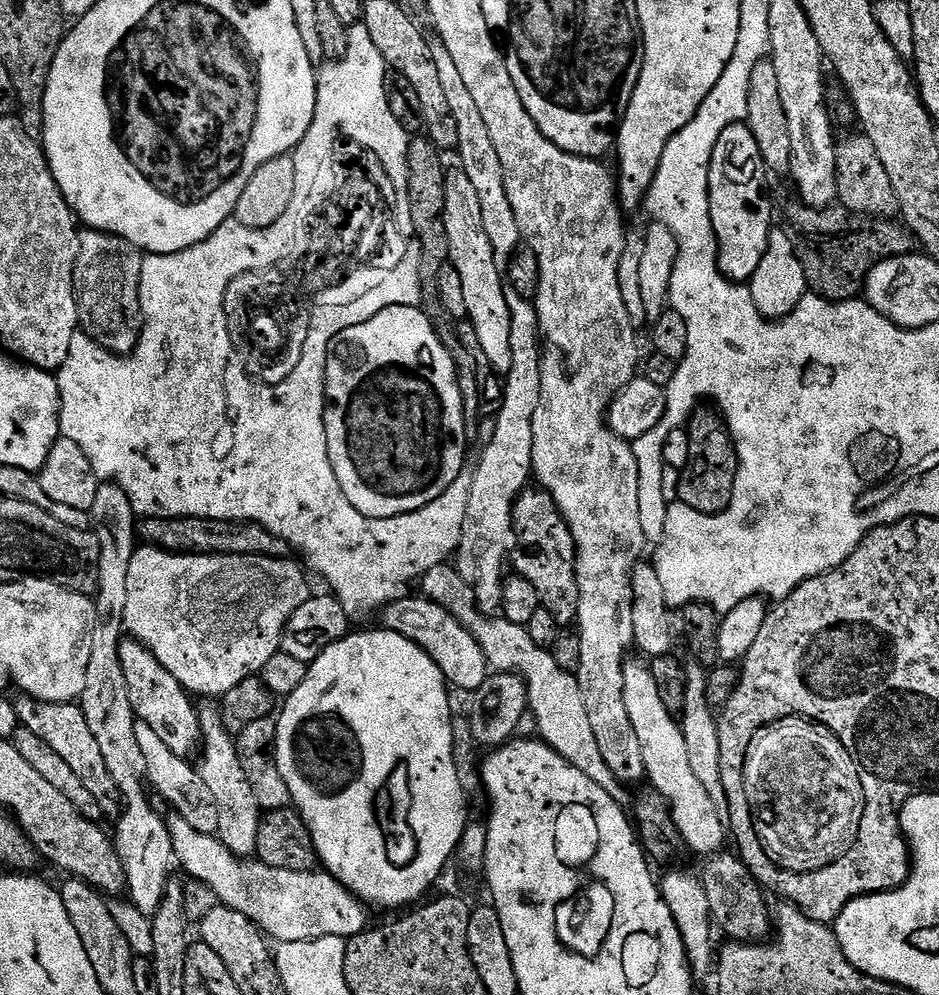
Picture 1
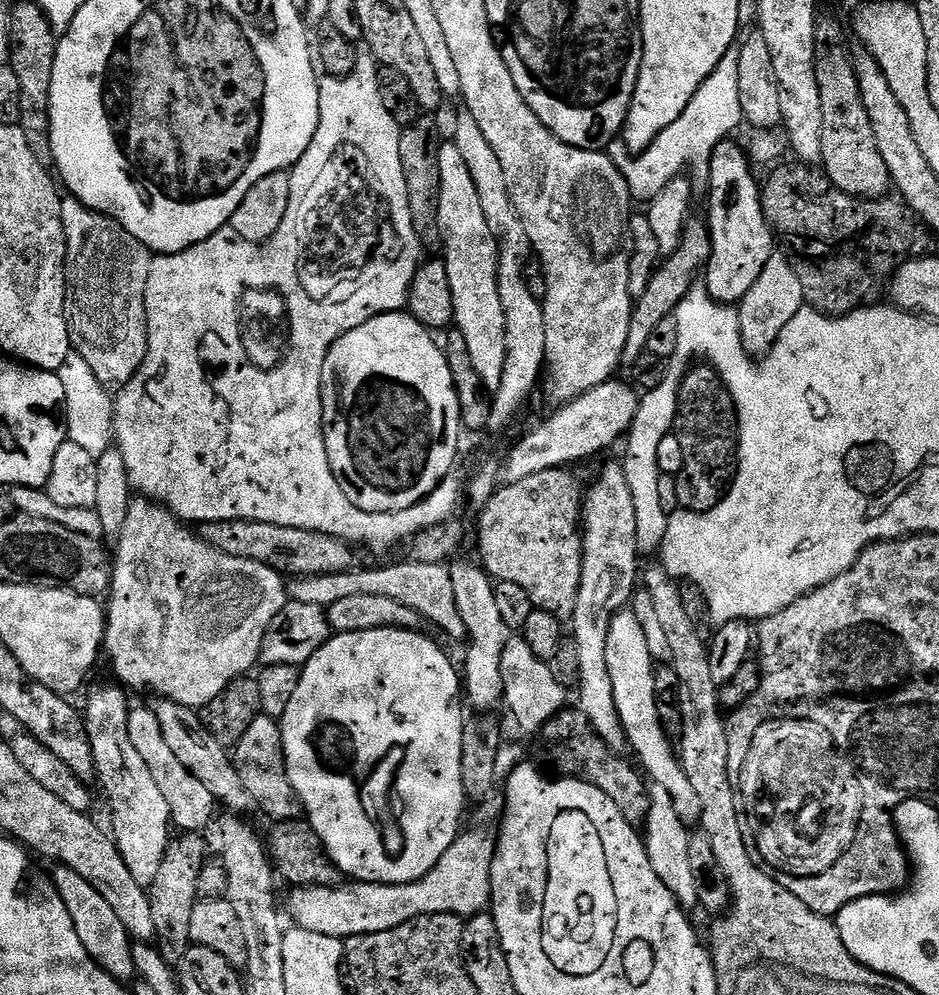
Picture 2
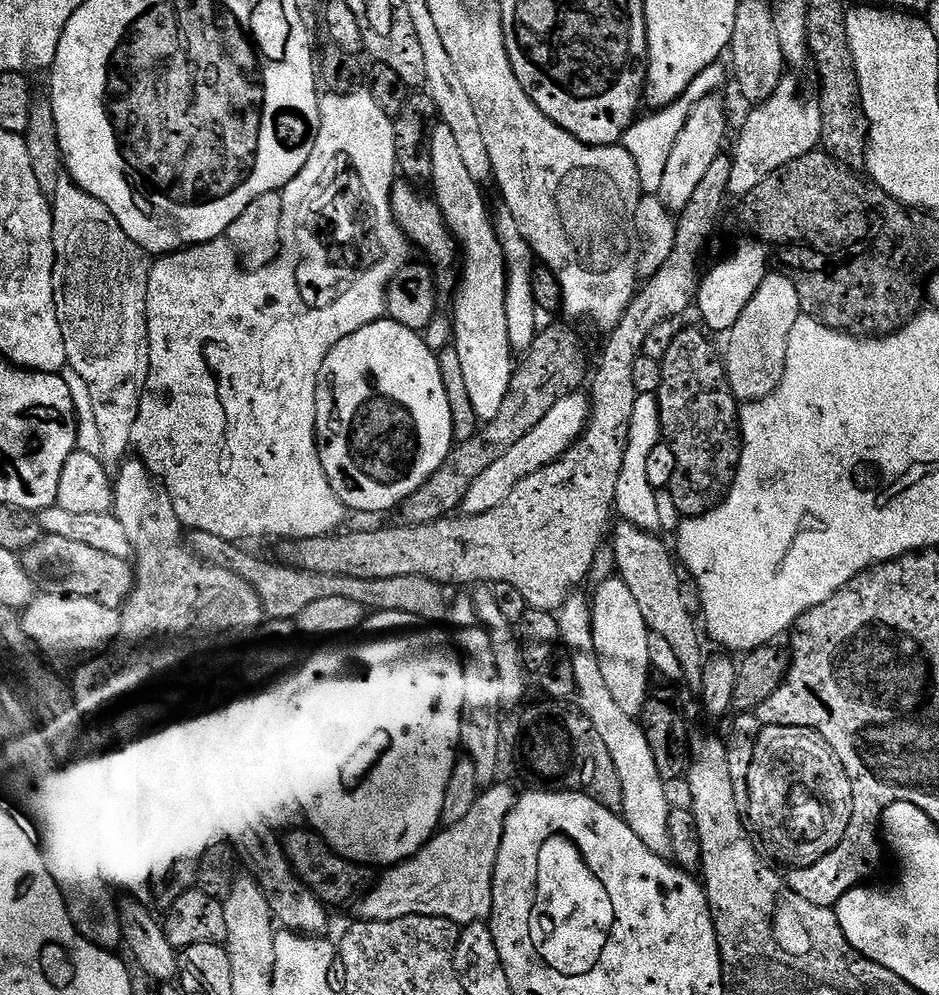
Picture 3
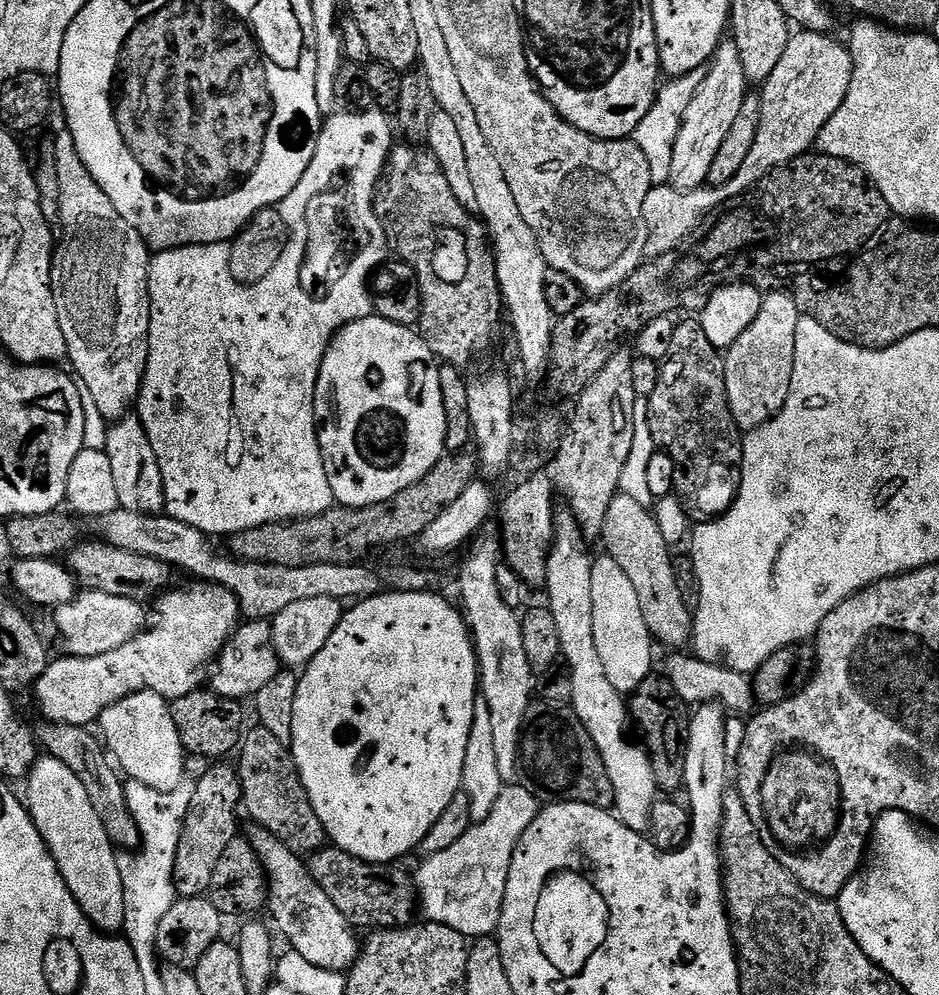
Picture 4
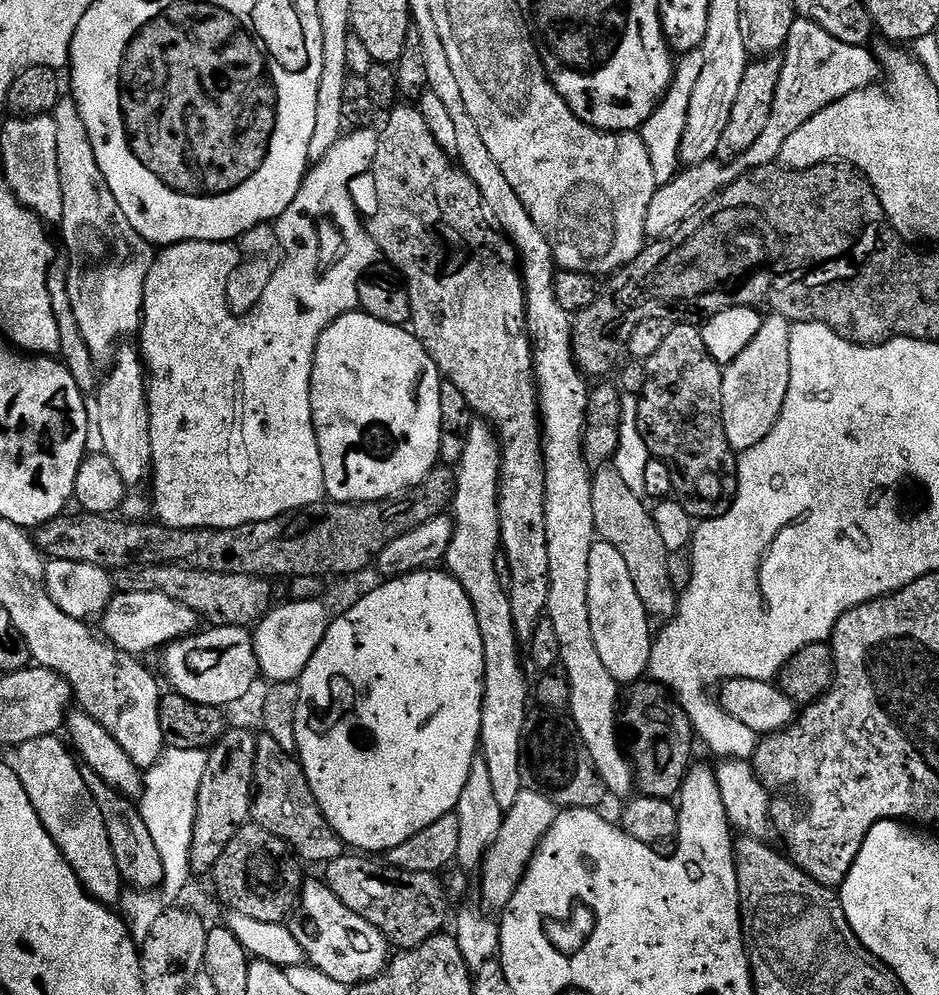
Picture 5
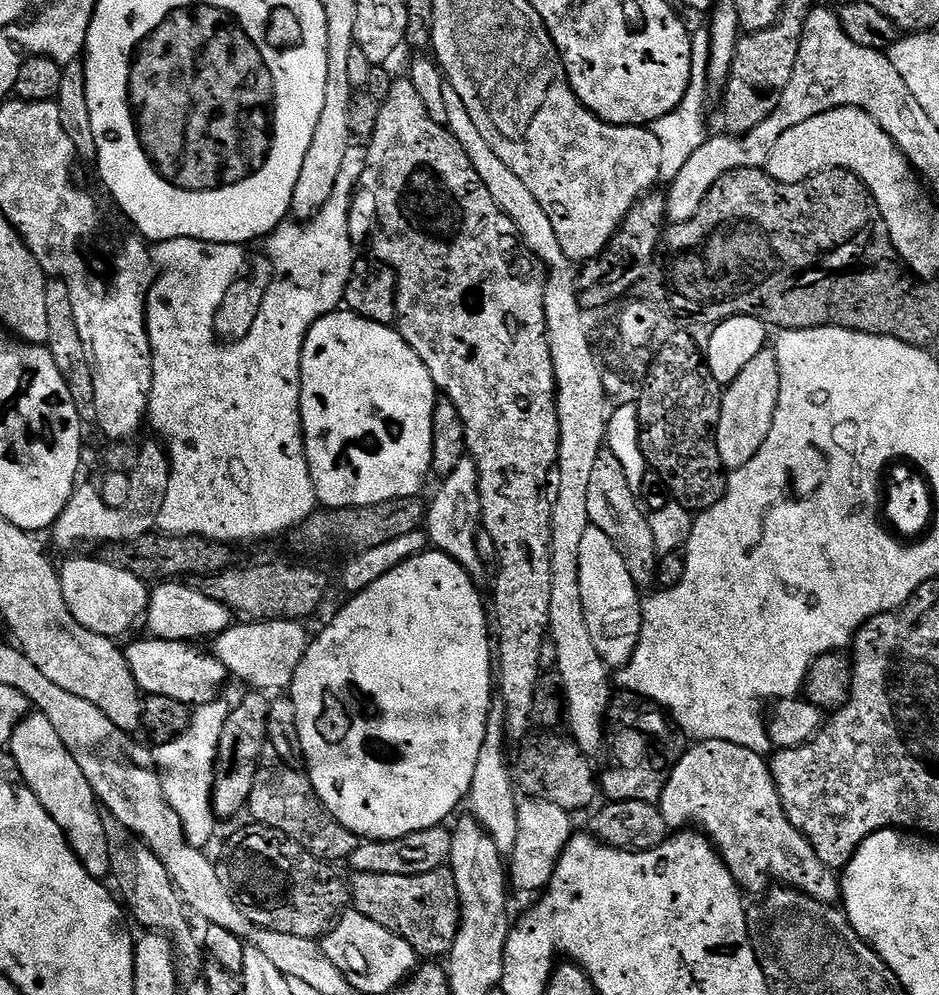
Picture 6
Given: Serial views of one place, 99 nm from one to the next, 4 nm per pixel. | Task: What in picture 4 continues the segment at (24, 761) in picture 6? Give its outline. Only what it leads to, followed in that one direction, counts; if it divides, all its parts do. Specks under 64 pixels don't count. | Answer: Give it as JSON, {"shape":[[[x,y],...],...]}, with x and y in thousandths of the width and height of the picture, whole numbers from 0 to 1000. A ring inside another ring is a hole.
{"shape":[[[47,758],[30,775],[29,788],[30,817],[45,838],[70,890],[75,890],[79,907],[87,911],[87,919],[92,919],[104,936],[131,938],[134,907],[130,894],[130,868],[127,863],[124,865],[125,853],[113,838],[113,830],[109,830],[109,822],[104,822],[100,814],[100,806],[96,806],[96,798],[92,798],[92,790],[87,790],[87,782],[83,782],[70,766],[62,766],[62,762]]]}

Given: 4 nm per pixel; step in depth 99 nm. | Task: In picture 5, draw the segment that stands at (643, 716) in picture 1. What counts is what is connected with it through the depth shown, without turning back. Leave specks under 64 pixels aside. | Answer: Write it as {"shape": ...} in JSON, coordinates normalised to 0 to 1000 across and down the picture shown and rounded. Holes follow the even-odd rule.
{"shape":[[[636,542],[628,553],[628,633],[633,637],[633,649],[637,649],[637,658],[657,688],[676,687],[689,676],[696,642],[696,631],[694,635],[690,626],[690,614],[684,609],[684,601],[679,601],[679,593],[675,593],[662,557],[658,557],[650,545]]]}

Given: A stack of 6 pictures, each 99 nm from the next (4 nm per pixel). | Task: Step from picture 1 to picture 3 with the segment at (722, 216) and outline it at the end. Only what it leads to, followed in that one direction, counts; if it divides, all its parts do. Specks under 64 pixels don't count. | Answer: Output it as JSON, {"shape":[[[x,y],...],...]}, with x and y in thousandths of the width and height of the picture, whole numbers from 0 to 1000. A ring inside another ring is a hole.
{"shape":[[[797,240],[801,241],[790,242],[772,261],[765,262],[755,273],[753,270],[752,276],[745,282],[740,309],[745,310],[745,318],[750,321],[751,326],[749,329],[755,335],[774,336],[782,328],[782,324],[786,324],[786,320],[790,320],[790,314],[798,307],[799,299],[803,299],[803,295],[807,295],[807,287],[812,287],[812,283],[819,275],[819,250],[810,245],[808,240]]]}

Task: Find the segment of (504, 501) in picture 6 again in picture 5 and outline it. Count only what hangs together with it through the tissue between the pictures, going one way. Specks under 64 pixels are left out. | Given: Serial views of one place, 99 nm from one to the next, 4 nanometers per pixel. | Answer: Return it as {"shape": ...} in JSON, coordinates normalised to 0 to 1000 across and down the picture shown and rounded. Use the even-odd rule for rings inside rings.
{"shape":[[[422,107],[412,114],[409,129],[404,130],[405,142],[403,143],[403,155],[398,155],[398,163],[396,164],[396,171],[394,174],[394,182],[396,181],[396,214],[391,214],[390,228],[392,234],[396,236],[396,241],[399,243],[404,256],[409,257],[414,261],[416,268],[421,270],[423,274],[428,278],[431,285],[435,286],[435,294],[437,295],[437,316],[439,321],[437,323],[437,332],[440,336],[446,340],[449,344],[452,351],[458,356],[458,360],[462,360],[462,364],[466,368],[470,379],[476,385],[488,388],[488,392],[492,392],[492,400],[496,400],[496,404],[503,409],[504,415],[512,423],[519,424],[526,431],[531,444],[532,444],[532,549],[535,557],[543,565],[543,581],[545,584],[539,588],[541,593],[541,600],[543,601],[543,614],[547,619],[547,633],[550,639],[555,645],[562,645],[565,639],[569,637],[570,631],[573,629],[575,623],[580,622],[584,613],[584,598],[586,597],[586,557],[581,557],[581,509],[579,508],[579,455],[577,453],[577,427],[575,424],[575,399],[571,397],[571,370],[567,366],[567,339],[562,336],[562,309],[560,308],[560,295],[558,294],[558,278],[552,272],[552,258],[550,251],[545,247],[545,242],[532,232],[531,228],[526,227],[525,222],[522,220],[521,214],[515,207],[515,200],[513,195],[509,191],[509,187],[505,187],[505,183],[494,174],[494,170],[490,168],[489,164],[482,158],[477,157],[471,151],[471,147],[466,147],[466,143],[462,143],[462,135],[458,135],[458,127],[454,127],[454,119],[449,119],[446,108],[443,107],[430,107],[435,109],[428,109],[428,107]]]}

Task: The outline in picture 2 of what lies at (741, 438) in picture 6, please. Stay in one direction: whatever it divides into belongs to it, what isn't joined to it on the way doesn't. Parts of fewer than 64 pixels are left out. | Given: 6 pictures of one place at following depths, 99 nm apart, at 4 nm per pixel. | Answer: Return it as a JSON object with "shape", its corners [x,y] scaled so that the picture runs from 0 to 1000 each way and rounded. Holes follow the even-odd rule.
{"shape":[[[823,252],[820,263],[816,263],[812,275],[807,275],[807,283],[799,287],[799,291],[786,307],[788,345],[792,347],[793,354],[802,360],[817,358],[818,353],[829,344],[833,332],[837,332],[841,320],[846,320],[846,316],[850,316],[850,312],[857,309],[854,283],[848,274],[848,266],[834,252],[832,253]]]}

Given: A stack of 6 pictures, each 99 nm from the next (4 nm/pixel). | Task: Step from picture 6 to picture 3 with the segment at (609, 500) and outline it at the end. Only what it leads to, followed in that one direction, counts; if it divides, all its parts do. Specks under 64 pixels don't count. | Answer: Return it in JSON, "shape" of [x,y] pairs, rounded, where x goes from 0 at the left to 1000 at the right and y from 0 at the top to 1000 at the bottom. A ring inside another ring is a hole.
{"shape":[[[660,525],[655,528],[651,538],[650,553],[654,558],[654,569],[659,582],[671,589],[671,597],[675,597],[679,610],[684,612],[684,621],[692,628],[695,636],[714,645],[719,660],[726,667],[727,682],[741,693],[750,680],[752,666],[750,651],[745,648],[747,632],[743,630],[742,620],[737,619],[726,605],[726,593],[720,576],[722,567],[718,562],[717,552],[712,548],[711,552],[702,541],[704,540],[698,535],[689,535],[677,528]]]}

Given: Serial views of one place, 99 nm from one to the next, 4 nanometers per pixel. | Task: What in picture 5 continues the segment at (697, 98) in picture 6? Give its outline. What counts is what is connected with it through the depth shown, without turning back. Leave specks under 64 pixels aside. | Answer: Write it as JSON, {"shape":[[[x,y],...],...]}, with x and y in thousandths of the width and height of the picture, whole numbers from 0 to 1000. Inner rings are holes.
{"shape":[[[749,51],[729,52],[723,57],[716,76],[716,85],[707,95],[707,102],[700,107],[696,115],[681,130],[679,135],[686,140],[688,155],[692,155],[692,167],[696,167],[696,179],[700,186],[714,183],[725,172],[724,148],[726,135],[731,131],[731,119],[735,115],[735,97],[739,95],[739,82],[748,74]]]}

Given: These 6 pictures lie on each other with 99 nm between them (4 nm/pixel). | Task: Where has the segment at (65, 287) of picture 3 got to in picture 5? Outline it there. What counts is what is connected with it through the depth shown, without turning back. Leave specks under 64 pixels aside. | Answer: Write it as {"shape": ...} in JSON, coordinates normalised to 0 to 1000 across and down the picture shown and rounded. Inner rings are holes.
{"shape":[[[65,95],[53,116],[62,134],[62,179],[66,183],[68,204],[62,232],[68,236],[68,249],[72,252],[75,308],[96,356],[103,367],[115,368],[131,343],[128,341],[150,333],[155,279],[166,261],[166,253],[138,227],[138,219],[130,215],[130,207],[126,207],[121,191],[117,191],[113,175],[109,175],[109,167],[100,159],[96,131],[92,131],[78,96]]]}

